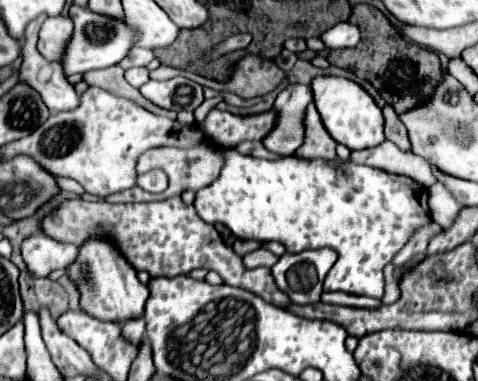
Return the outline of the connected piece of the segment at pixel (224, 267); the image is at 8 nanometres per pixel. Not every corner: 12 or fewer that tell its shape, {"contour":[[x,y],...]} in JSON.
{"contour":[[178,196],[150,204],[76,198],[50,238],[110,240],[132,268],[172,278],[216,270],[228,286],[290,304],[270,268],[244,268]]}

